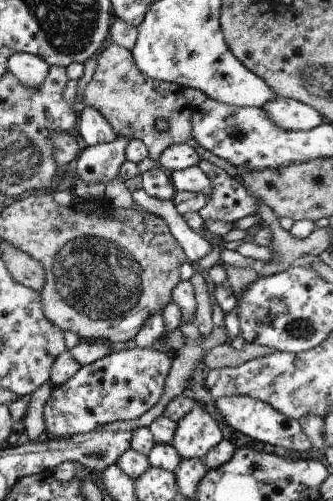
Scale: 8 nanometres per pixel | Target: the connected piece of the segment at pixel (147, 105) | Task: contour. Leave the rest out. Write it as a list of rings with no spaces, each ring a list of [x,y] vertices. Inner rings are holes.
[[[111,43],[100,51],[100,57],[96,60],[92,77],[82,89],[82,94],[78,98],[78,105],[94,107],[104,117],[104,120],[107,121],[116,135],[126,137],[128,140],[136,138],[144,143],[147,149],[147,157],[154,162],[157,162],[160,153],[166,147],[186,143],[186,145],[190,145],[192,149],[197,151],[199,160],[206,161],[222,169],[227,175],[242,184],[236,169],[229,162],[212,155],[212,153],[200,147],[194,139],[190,125],[193,108],[182,97],[182,90],[183,87],[175,83],[150,79],[146,73],[138,71],[138,67],[134,65],[131,51],[126,51],[126,49]],[[157,118],[163,118],[169,122],[167,131],[162,133],[155,131],[154,121]]]

